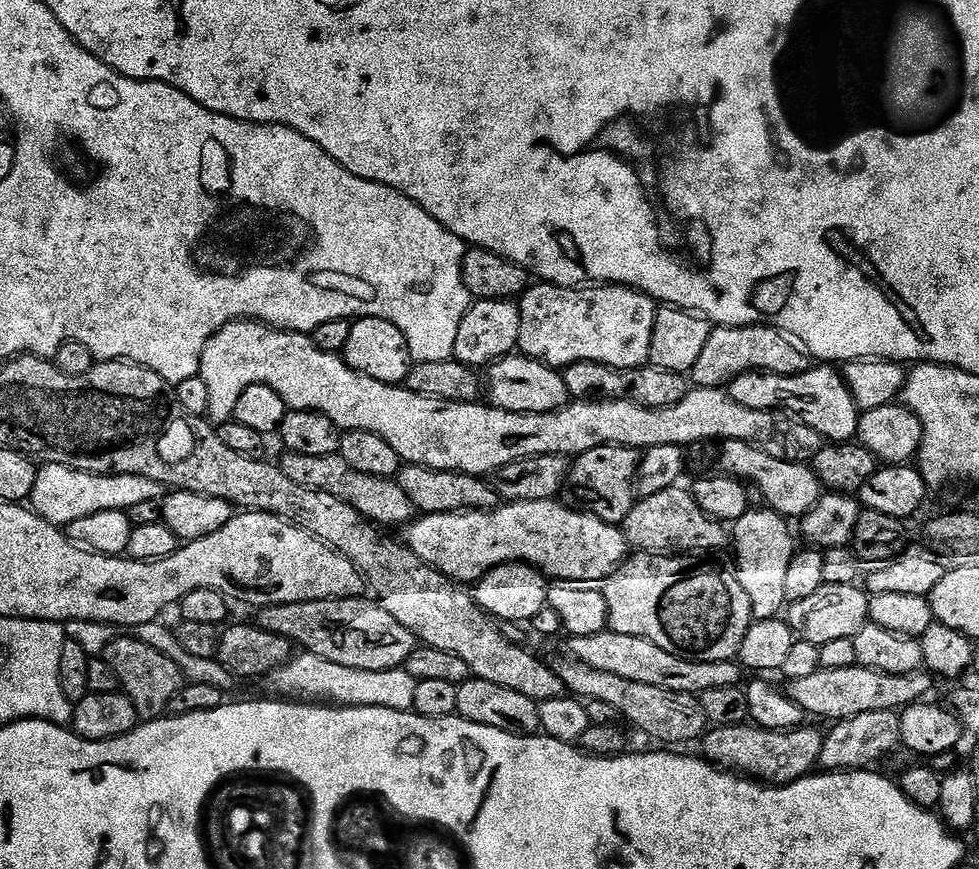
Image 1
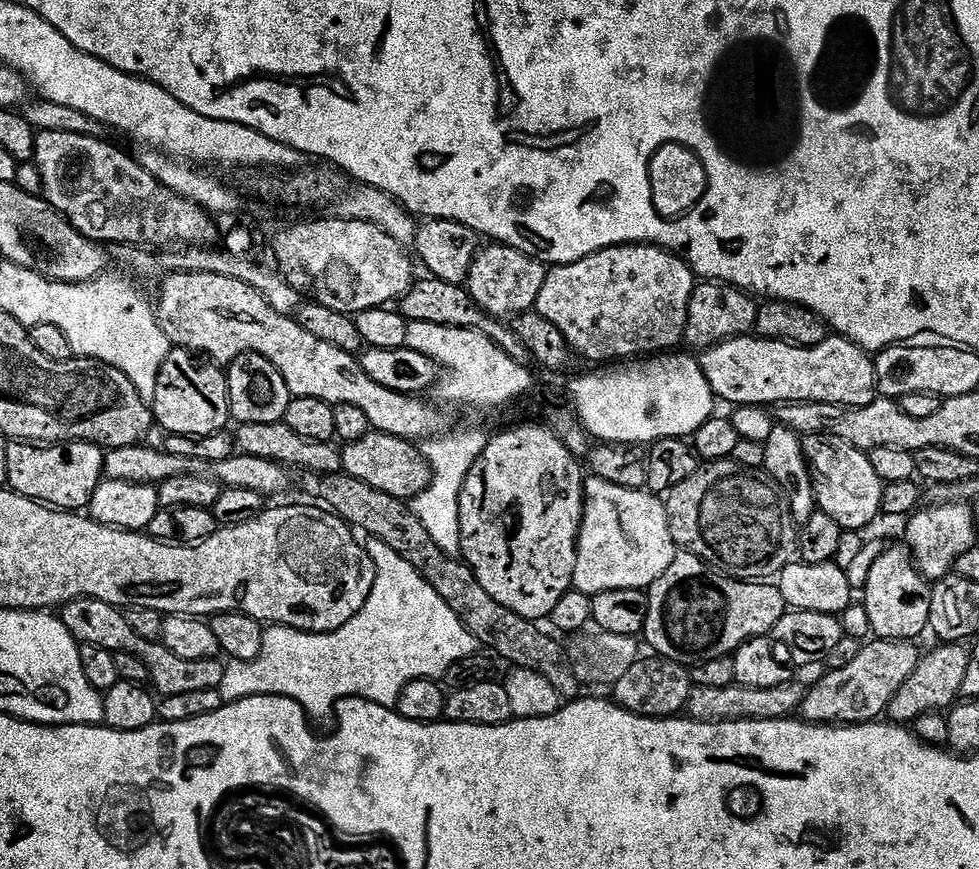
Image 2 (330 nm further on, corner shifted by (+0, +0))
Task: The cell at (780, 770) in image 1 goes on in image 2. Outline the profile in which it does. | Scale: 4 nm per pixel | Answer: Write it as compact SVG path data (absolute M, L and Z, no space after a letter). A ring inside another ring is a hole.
M872 638L861 647L858 658L850 666L825 671L825 676L813 688L807 689L802 716L810 724L843 726L871 724L887 713L890 702L904 683L914 674L922 655L911 640L881 640Z

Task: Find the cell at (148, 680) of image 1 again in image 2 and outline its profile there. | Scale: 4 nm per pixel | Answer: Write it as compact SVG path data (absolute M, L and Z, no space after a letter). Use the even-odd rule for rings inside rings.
M84 596L80 600L71 600L69 604L63 605L59 618L66 626L66 630L70 630L70 634L80 644L102 646L114 653L134 654L134 658L138 658L146 666L151 687L161 697L190 694L194 690L210 690L220 687L224 664L219 659L178 658L178 654L171 652L160 640L142 638L142 634L138 634L138 630L130 626L127 615L114 604Z

